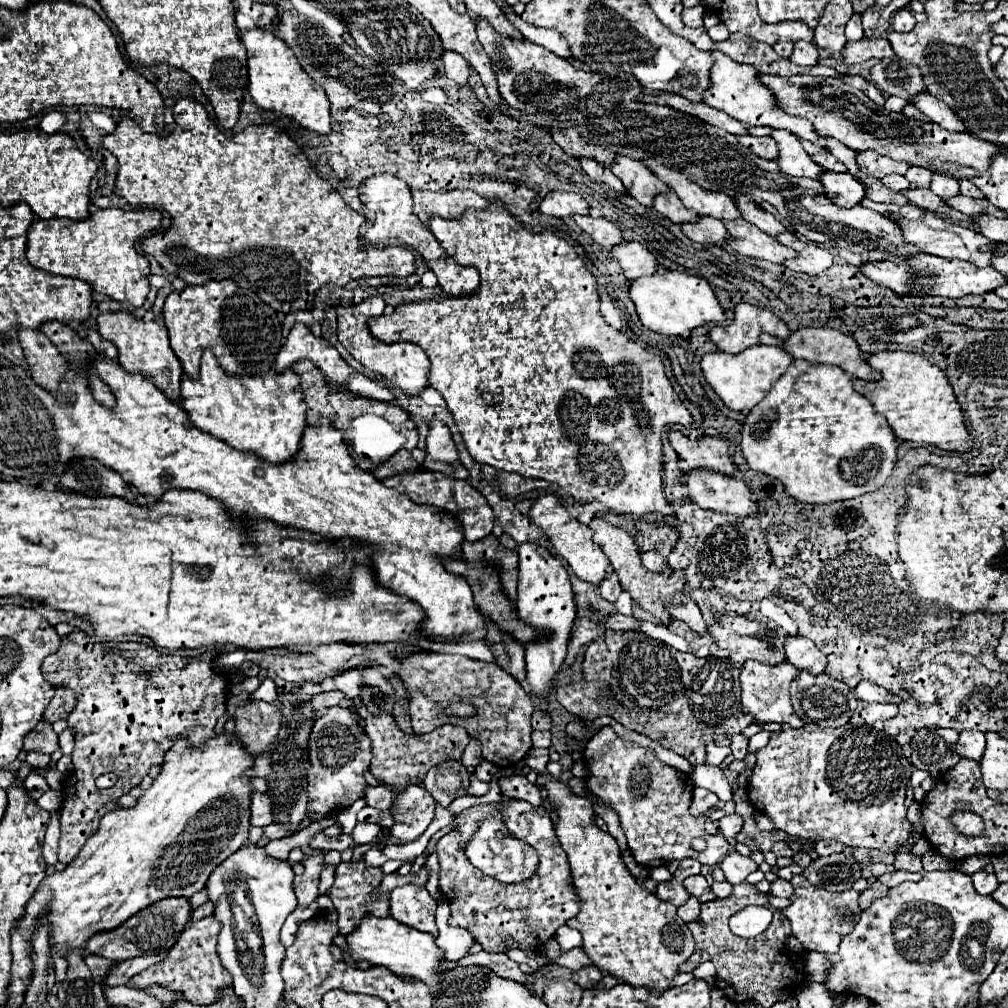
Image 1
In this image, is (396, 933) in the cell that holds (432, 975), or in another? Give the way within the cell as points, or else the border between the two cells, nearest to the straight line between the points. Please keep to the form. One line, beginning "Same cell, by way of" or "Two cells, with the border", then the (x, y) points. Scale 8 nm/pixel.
Same cell, by way of (408, 957)

